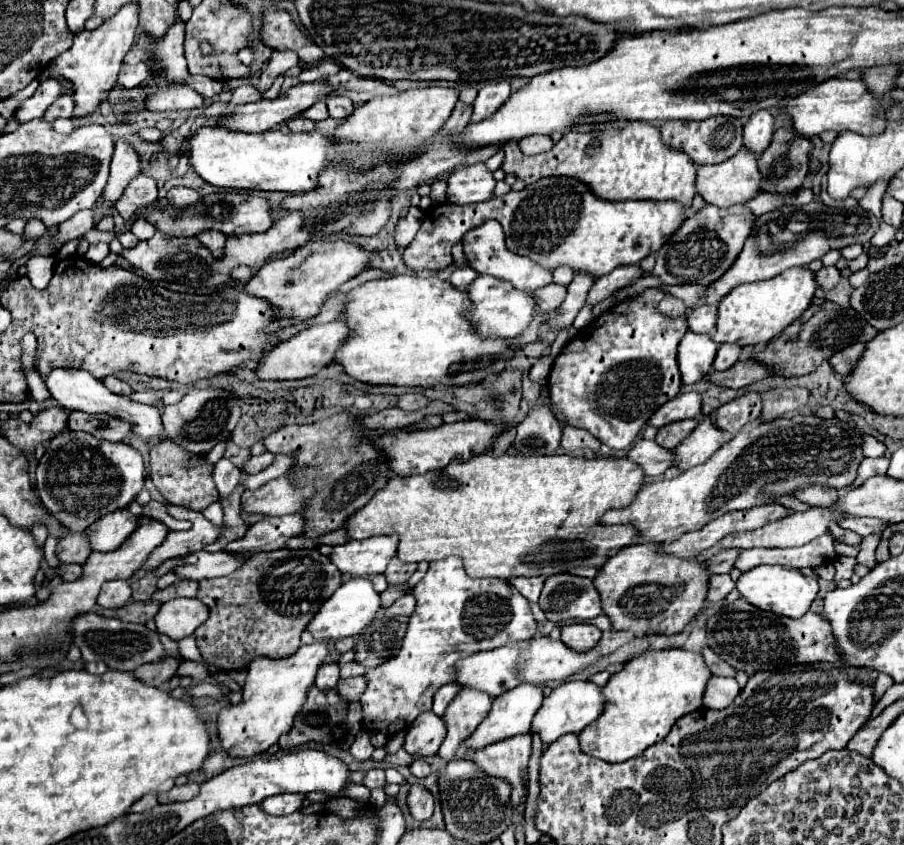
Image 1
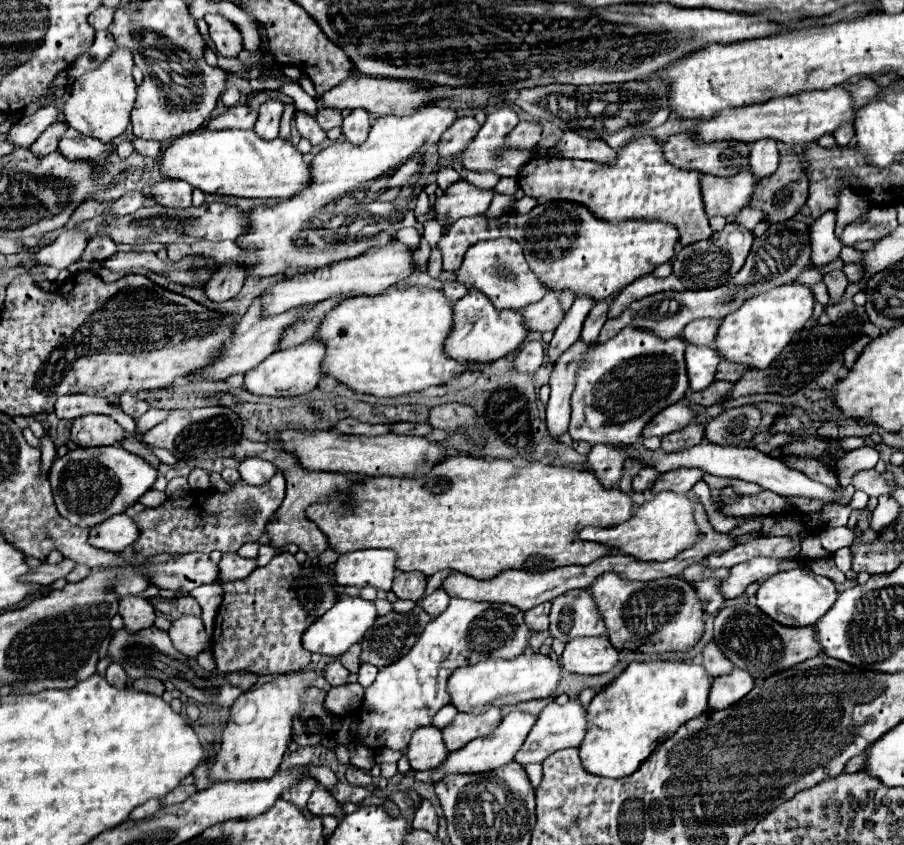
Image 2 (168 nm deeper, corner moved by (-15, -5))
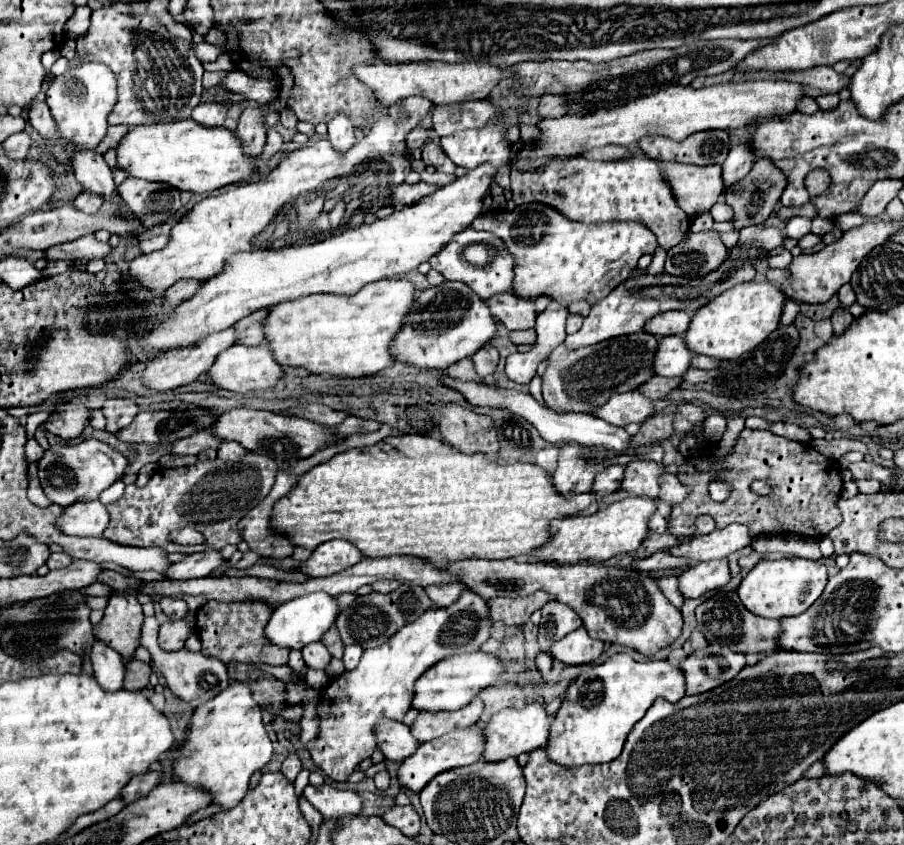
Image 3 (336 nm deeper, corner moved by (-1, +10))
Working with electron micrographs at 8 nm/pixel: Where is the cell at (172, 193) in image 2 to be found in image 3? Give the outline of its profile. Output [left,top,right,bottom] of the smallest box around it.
[118,177,182,229]

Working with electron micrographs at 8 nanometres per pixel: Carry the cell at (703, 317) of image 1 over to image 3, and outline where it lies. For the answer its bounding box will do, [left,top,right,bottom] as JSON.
[644,311,692,337]

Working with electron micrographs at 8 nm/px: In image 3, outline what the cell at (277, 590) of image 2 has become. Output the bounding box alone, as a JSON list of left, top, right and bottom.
[196,601,290,665]

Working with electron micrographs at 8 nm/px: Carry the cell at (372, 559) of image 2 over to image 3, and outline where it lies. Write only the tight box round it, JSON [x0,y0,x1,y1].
[300,539,364,577]

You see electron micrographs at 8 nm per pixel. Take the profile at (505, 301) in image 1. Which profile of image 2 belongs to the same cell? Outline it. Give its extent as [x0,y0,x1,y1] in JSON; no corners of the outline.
[444,292,528,364]

